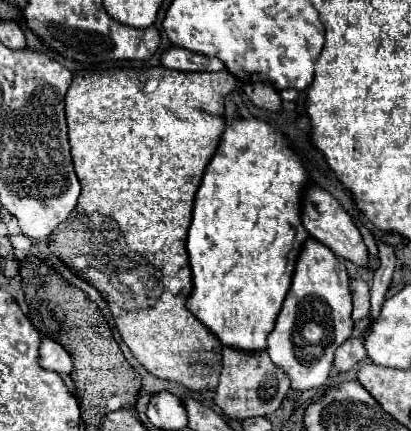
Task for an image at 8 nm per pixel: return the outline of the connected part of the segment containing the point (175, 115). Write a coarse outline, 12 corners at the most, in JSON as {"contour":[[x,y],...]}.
{"contour":[[79,70],[49,250],[153,376],[215,390],[189,310],[229,72]]}

